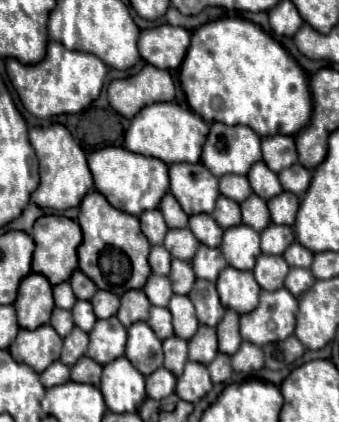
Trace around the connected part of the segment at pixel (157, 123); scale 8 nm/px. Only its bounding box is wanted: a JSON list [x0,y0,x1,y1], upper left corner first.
[124,102,208,164]

